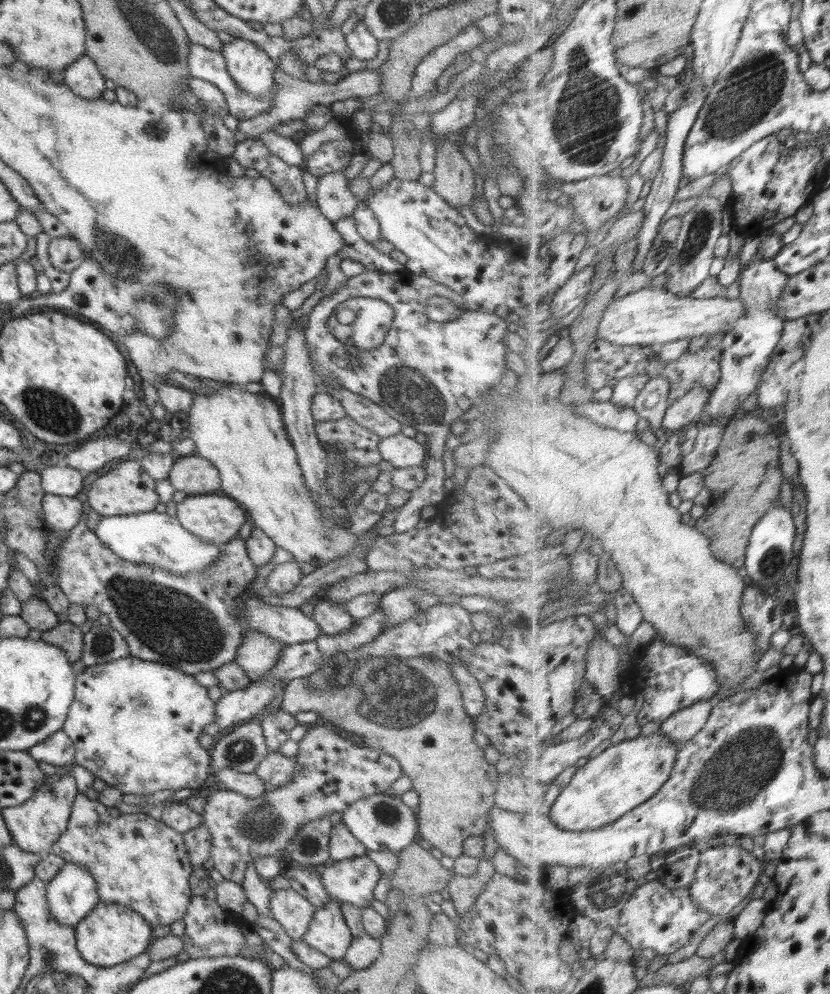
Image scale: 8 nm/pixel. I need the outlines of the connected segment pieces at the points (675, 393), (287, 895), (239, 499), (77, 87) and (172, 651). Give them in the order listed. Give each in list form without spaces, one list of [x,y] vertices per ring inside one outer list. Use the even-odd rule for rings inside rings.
[[[724,347],[701,348],[696,353],[686,353],[682,358],[663,363],[657,356],[651,357],[647,372],[651,378],[668,377],[671,393],[668,398],[674,405],[680,398],[688,397],[692,389],[703,386],[714,390],[723,377]]]
[[[292,888],[274,890],[269,907],[273,918],[282,925],[282,928],[292,940],[303,938],[316,909],[313,904],[310,904],[306,898],[292,890]]]
[[[227,386],[223,388],[218,388],[216,392],[210,389],[206,389],[208,395],[196,395],[194,397],[191,410],[189,413],[189,422],[188,430],[190,431],[190,438],[194,441],[194,444],[197,448],[197,454],[206,458],[207,461],[210,461],[212,465],[216,467],[216,470],[221,478],[221,488],[226,492],[227,496],[233,498],[241,507],[246,510],[248,519],[252,523],[253,527],[258,527],[260,530],[264,531],[266,536],[269,536],[274,544],[284,550],[287,550],[295,558],[295,562],[299,563],[303,567],[309,567],[317,569],[320,566],[324,566],[337,558],[346,556],[350,550],[353,549],[353,546],[357,544],[359,538],[354,533],[351,533],[349,529],[346,529],[341,526],[329,527],[325,523],[325,518],[323,514],[319,511],[319,508],[316,506],[316,503],[311,497],[311,492],[307,489],[305,485],[305,480],[301,471],[301,466],[299,465],[297,459],[297,452],[294,450],[292,443],[288,441],[287,432],[285,431],[285,424],[283,423],[283,416],[281,413],[279,403],[267,396],[264,393],[250,394],[242,390],[241,386]]]
[[[86,54],[71,62],[57,77],[72,92],[86,100],[99,99],[106,88],[105,76],[102,76],[94,61]]]
[[[82,518],[74,528],[69,530],[67,538],[55,550],[57,552],[55,583],[71,604],[77,604],[83,608],[95,606],[100,614],[108,616],[112,628],[128,645],[130,656],[158,662],[189,675],[209,670],[215,671],[234,662],[238,648],[242,646],[242,639],[250,628],[252,631],[257,630],[272,637],[275,641],[280,641],[280,644],[285,646],[310,642],[321,636],[318,624],[310,620],[308,616],[304,616],[299,608],[266,605],[262,601],[262,597],[269,593],[266,588],[256,588],[250,597],[246,599],[242,597],[242,594],[250,592],[250,587],[256,586],[257,567],[248,556],[245,540],[239,534],[219,547],[221,557],[205,572],[178,576],[161,566],[138,564],[120,558],[104,546],[96,533],[87,527],[86,519]],[[240,602],[245,603],[245,619],[237,620],[232,616],[232,611]]]

